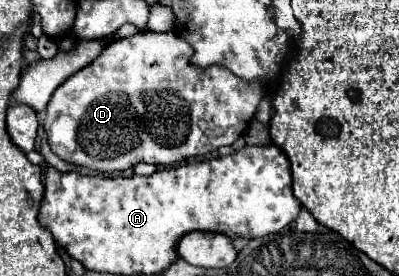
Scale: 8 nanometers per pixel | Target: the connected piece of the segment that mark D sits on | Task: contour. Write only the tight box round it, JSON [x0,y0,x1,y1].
[44,31,264,173]

